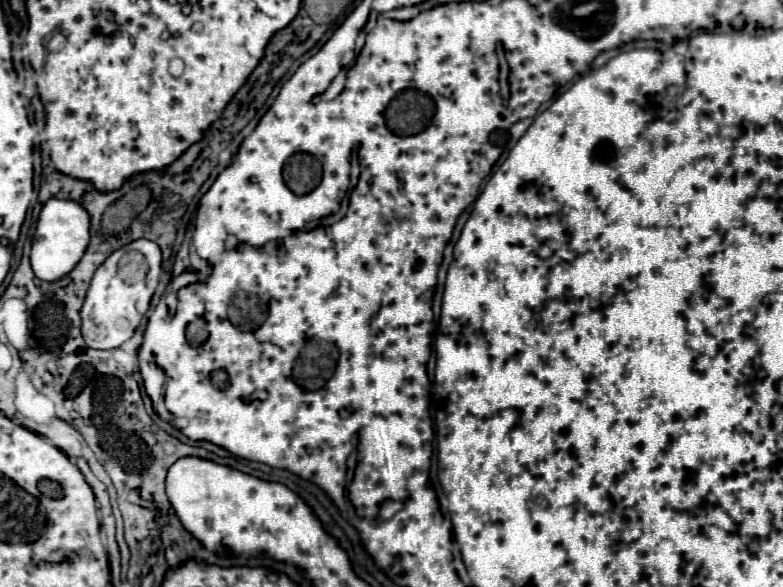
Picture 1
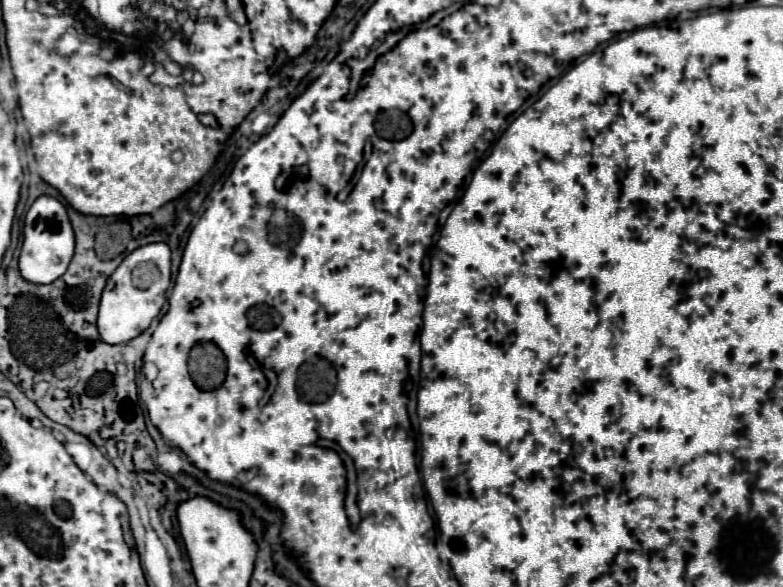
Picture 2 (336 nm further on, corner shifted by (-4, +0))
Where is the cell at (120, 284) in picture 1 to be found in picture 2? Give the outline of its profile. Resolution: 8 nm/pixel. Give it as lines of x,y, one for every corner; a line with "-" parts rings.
163,242
145,244
133,250
129,256
125,256
125,260
107,280
101,294
97,318
101,340
107,344
123,344
137,338
143,330
147,330
165,302
165,292
169,284
171,284
171,250
167,244

